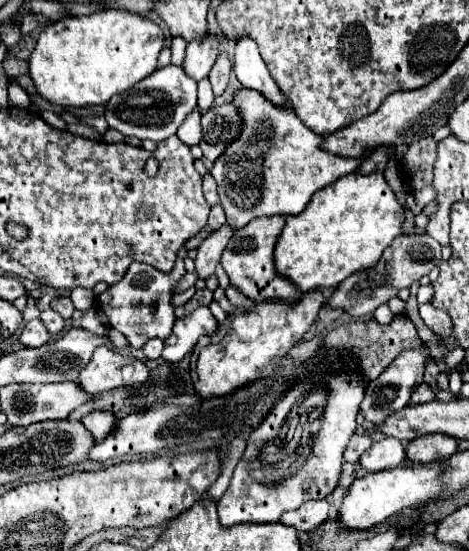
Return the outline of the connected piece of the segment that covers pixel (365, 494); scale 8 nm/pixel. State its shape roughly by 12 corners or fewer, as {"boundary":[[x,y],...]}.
{"boundary":[[440,465],[356,479],[338,523],[358,531],[442,491]]}

